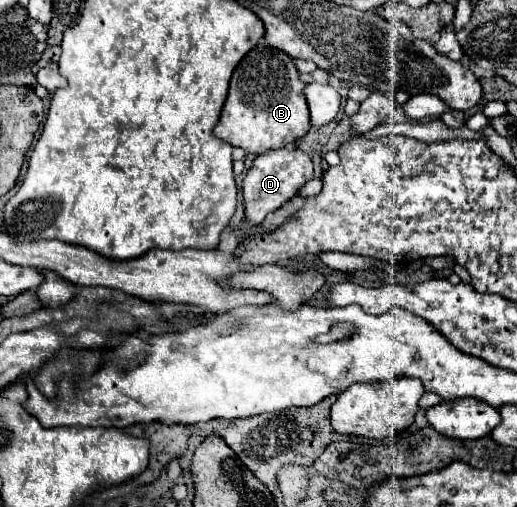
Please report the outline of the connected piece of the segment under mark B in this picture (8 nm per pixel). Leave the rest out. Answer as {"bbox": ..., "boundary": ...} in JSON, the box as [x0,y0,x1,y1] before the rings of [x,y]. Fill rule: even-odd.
{"bbox":[214,45,310,155],"boundary":[[[256,45],[244,55],[230,79],[228,99],[224,103],[214,135],[242,147],[254,155],[270,149],[280,149],[286,143],[298,141],[310,129],[308,105],[304,97],[304,83],[298,77],[294,59],[270,45]]]}

